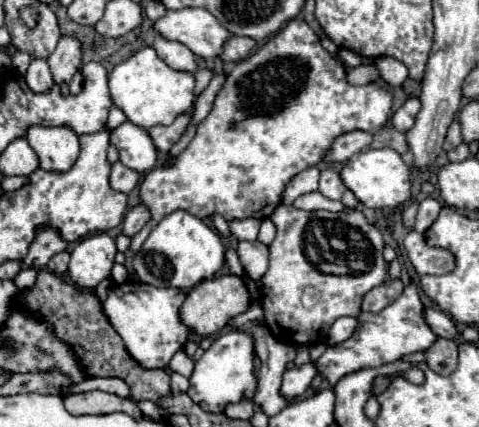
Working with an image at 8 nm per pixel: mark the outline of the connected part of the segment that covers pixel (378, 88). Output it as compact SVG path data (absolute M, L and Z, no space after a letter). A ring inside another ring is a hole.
M291 19L255 53L235 63L225 77L223 89L217 93L211 113L197 125L197 133L187 149L175 159L167 161L163 167L157 167L145 175L139 187L139 201L149 209L151 219L145 223L143 231L131 239L131 253L135 255L149 231L165 215L177 209L185 209L199 219L207 219L215 213L223 215L227 221L271 217L281 201L285 185L293 175L321 163L323 153L331 147L335 137L355 129L375 133L389 119L391 107L393 93L389 89L379 83L369 83L363 87L347 83L345 65L323 49L319 37L303 19ZM211 163L217 163L217 167L211 169Z

